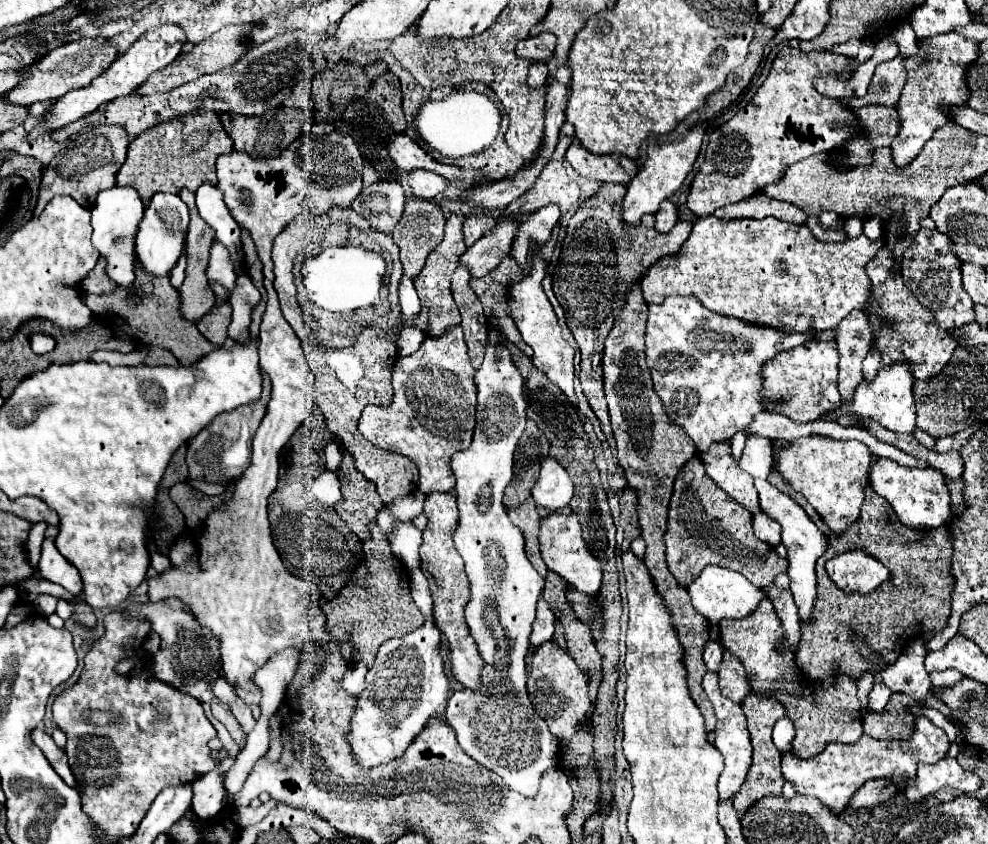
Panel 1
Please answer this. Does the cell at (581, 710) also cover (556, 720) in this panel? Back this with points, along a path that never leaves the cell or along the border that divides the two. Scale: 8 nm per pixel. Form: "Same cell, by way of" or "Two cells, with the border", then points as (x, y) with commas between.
Same cell, by way of (570, 709), (560, 721)

